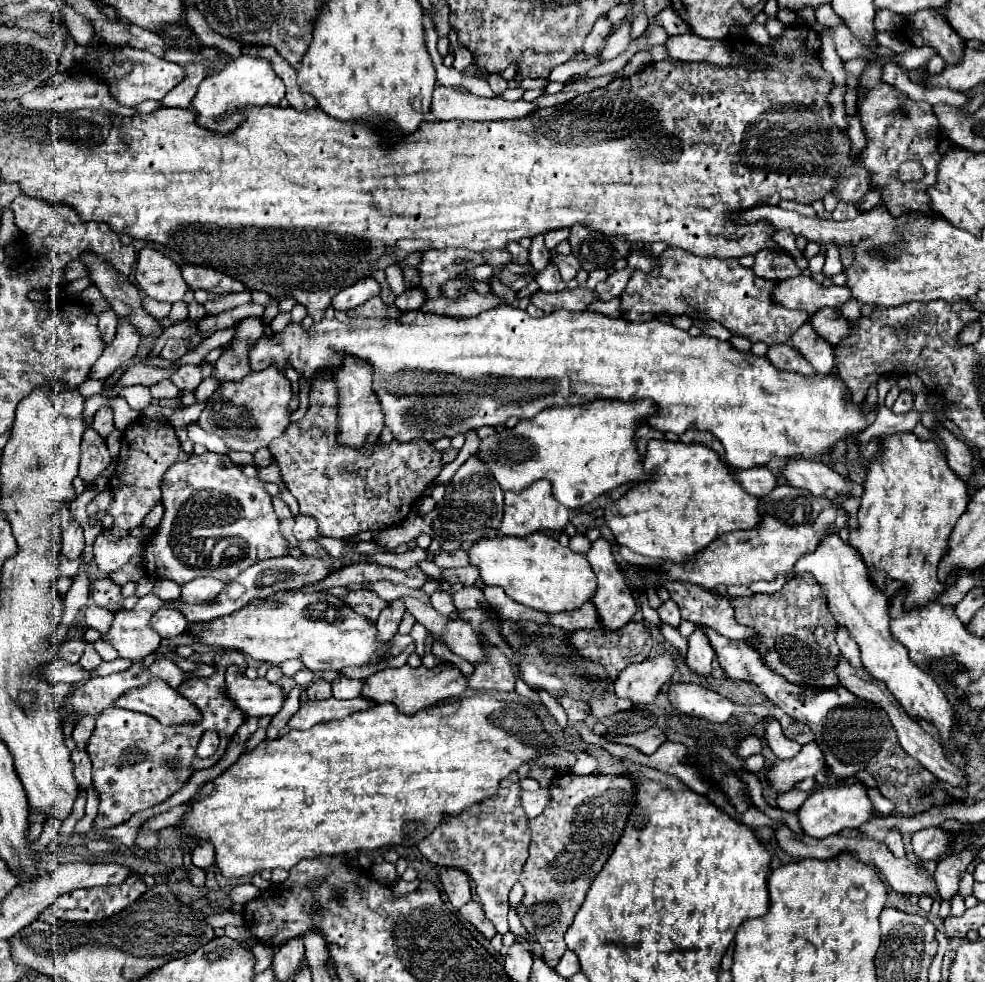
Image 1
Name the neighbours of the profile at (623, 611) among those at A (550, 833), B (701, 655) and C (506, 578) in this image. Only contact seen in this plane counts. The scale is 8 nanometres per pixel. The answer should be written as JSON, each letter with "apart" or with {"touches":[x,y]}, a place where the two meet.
{"A":"apart","B":"apart","C":{"touches":[594,575]}}

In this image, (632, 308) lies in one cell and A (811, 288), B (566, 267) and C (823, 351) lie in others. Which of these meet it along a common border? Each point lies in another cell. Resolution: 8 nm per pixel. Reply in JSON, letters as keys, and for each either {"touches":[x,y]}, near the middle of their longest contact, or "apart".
{"A":{"touches":[785,306]},"B":"apart","C":{"touches":[796,330]}}

